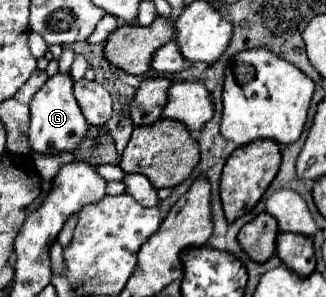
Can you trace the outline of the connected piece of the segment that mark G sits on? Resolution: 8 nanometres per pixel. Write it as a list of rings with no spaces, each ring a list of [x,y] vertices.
[[[56,73],[50,77],[44,87],[34,95],[30,103],[30,143],[32,151],[74,151],[82,141],[88,121],[80,113],[80,107],[72,95],[72,77],[70,73]]]

